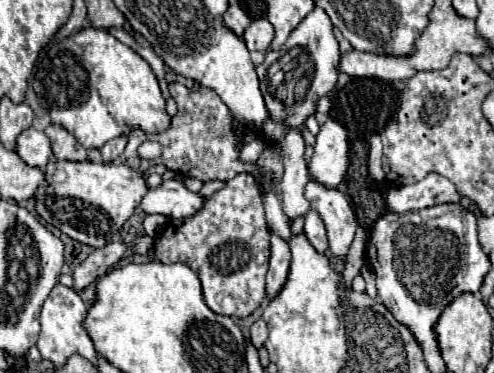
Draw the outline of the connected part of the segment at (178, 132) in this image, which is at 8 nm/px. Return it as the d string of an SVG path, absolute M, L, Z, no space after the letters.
M170 83L170 95L178 105L178 113L172 117L172 125L160 133L144 133L142 129L132 129L128 135L128 145L126 145L124 153L114 161L116 165L122 163L140 173L144 169L148 169L148 161L138 159L136 149L142 141L150 139L150 141L158 141L164 147L158 163L166 165L166 169L170 169L174 173L180 173L184 177L198 179L198 181L216 181L216 179L228 181L234 175L246 171L256 179L260 193L268 193L272 189L270 175L258 163L240 161L242 143L236 139L236 133L232 127L232 113L228 111L228 107L222 103L222 99L212 89L200 87L194 91L182 83Z

